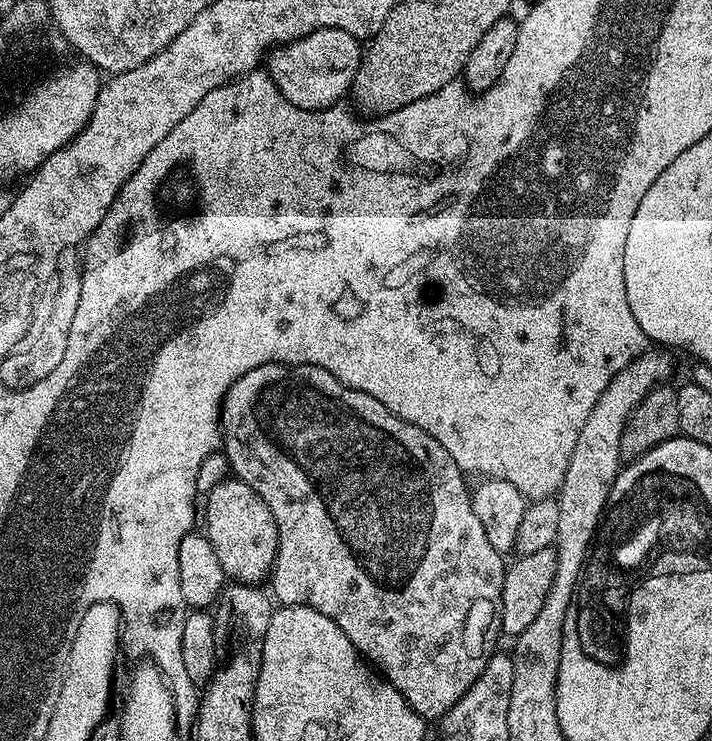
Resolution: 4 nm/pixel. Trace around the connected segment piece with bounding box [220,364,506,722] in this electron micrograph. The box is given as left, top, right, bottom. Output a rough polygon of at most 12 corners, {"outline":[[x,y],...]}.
{"outline":[[325,368],[220,405],[281,605],[425,722],[502,636],[505,557],[426,430]]}

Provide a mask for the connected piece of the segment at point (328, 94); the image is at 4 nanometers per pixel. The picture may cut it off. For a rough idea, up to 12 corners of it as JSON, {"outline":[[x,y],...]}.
{"outline":[[323,28],[273,51],[266,71],[299,108],[349,95],[362,44]]}

